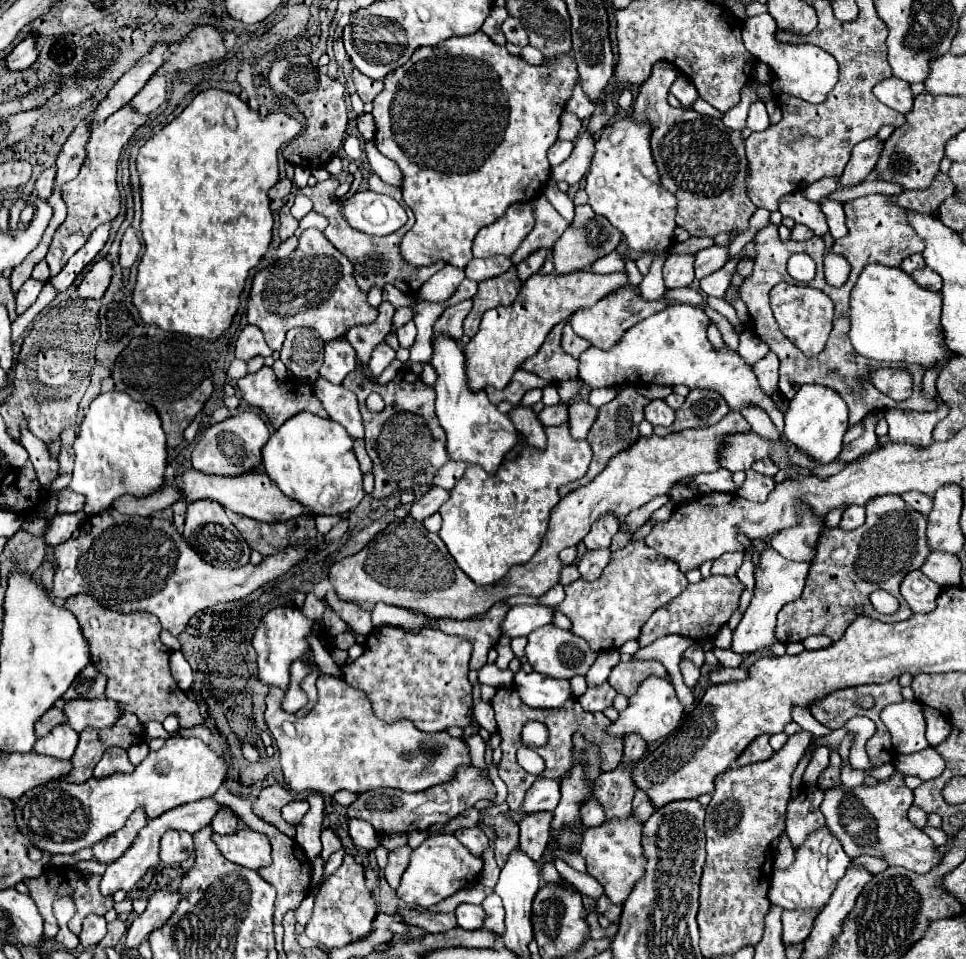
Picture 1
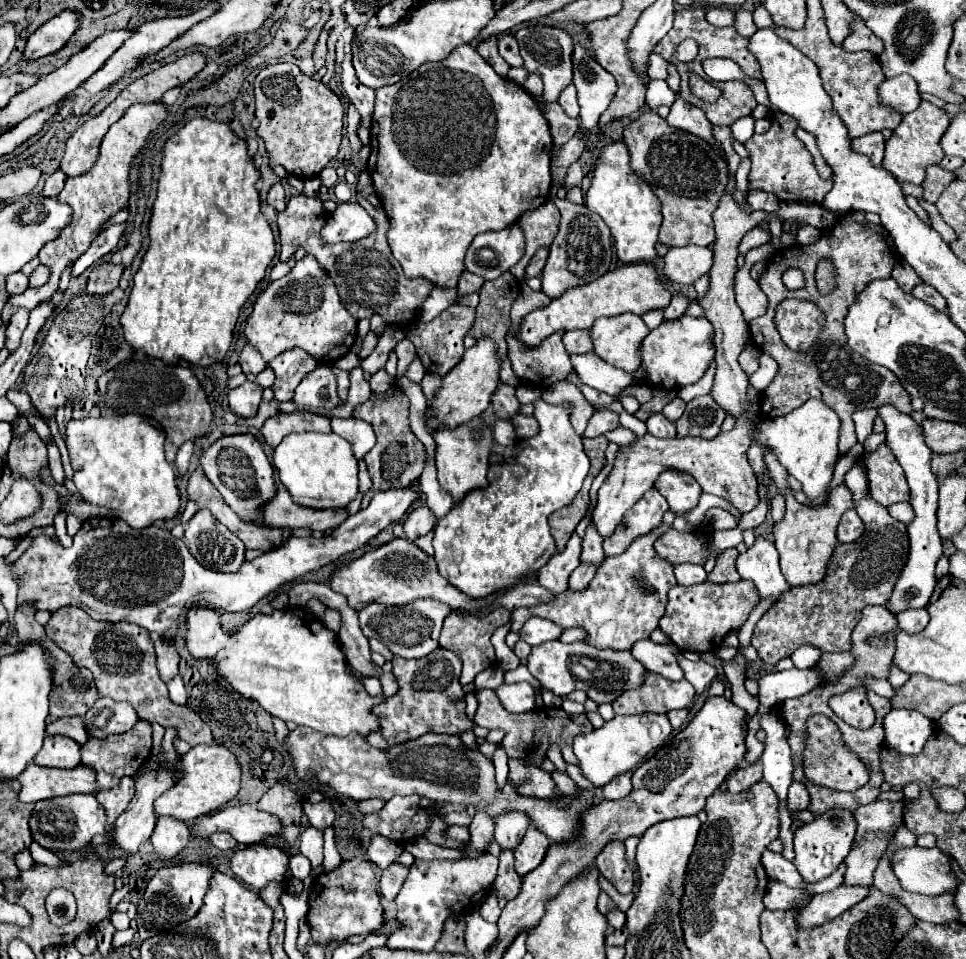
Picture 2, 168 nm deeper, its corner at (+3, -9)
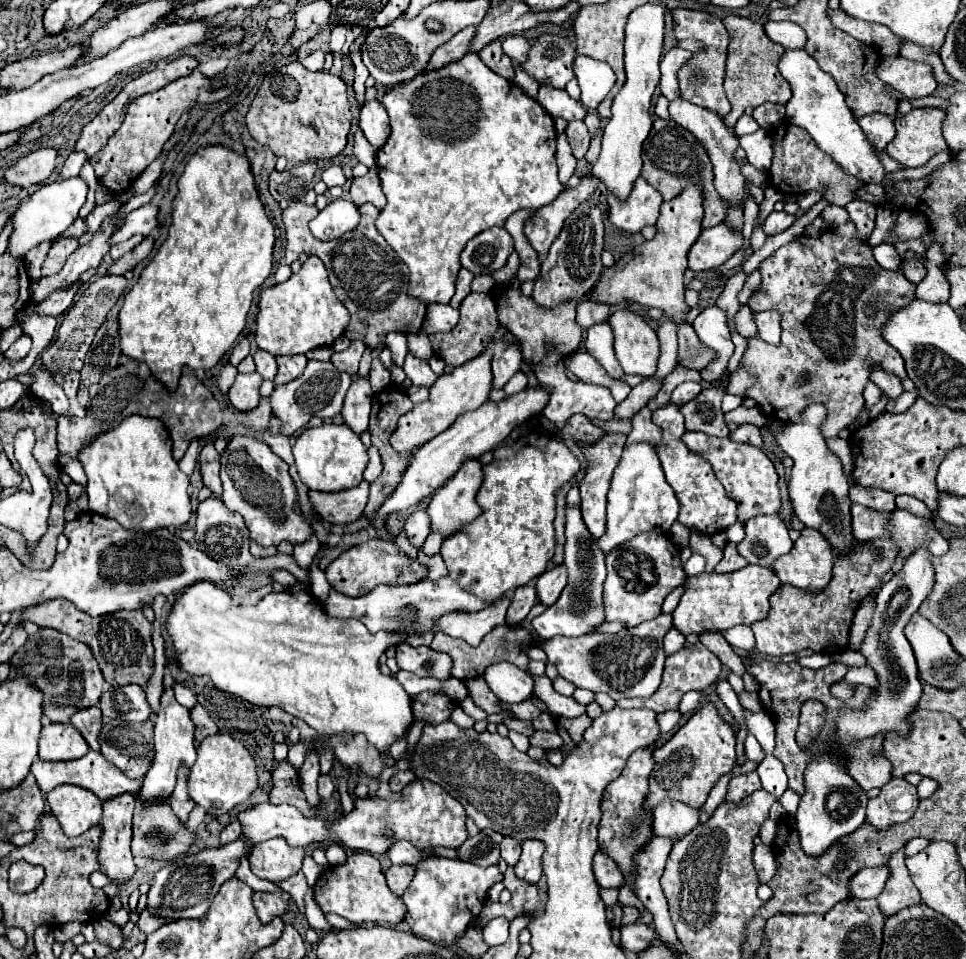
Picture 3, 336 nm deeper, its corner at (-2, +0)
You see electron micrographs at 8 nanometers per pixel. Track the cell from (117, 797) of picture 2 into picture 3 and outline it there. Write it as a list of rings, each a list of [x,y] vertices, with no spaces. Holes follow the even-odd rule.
[[[121,793],[113,799],[103,801],[103,819],[101,819],[101,845],[99,845],[99,861],[101,861],[101,873],[105,873],[113,883],[121,885],[129,881],[135,875],[135,863],[131,855],[131,817],[135,809],[135,795],[133,793]]]

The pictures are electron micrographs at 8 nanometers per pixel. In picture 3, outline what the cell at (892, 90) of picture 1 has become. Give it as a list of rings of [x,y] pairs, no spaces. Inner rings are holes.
[[[883,57],[877,73],[885,83],[903,93],[907,99],[927,97],[935,91],[937,81],[931,75],[931,67],[925,63],[909,61],[903,57]]]

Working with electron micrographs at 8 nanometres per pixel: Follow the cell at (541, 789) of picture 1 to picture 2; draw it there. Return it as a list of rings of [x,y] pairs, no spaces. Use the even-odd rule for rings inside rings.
[[[510,812],[510,814],[498,816],[494,838],[502,850],[514,850],[520,844],[528,826],[530,826],[530,820],[524,812]]]

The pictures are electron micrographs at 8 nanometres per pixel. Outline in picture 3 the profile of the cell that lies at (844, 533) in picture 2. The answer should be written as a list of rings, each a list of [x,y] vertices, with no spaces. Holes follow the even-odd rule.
[[[853,503],[853,505],[851,505],[851,517],[853,517],[853,519],[851,519],[853,535],[855,535],[857,539],[867,541],[867,539],[877,539],[877,537],[891,535],[891,537],[895,539],[895,543],[899,545],[897,563],[893,565],[893,571],[889,571],[889,575],[885,577],[883,583],[887,583],[887,581],[891,579],[891,575],[895,575],[897,569],[901,569],[903,559],[905,559],[915,547],[919,547],[919,545],[921,545],[921,547],[927,547],[933,555],[945,555],[945,553],[949,551],[949,541],[947,541],[945,537],[941,537],[941,535],[937,533],[937,529],[933,529],[933,525],[931,525],[929,519],[917,519],[915,515],[909,515],[907,511],[897,509],[897,511],[893,511],[891,515],[881,515],[881,513],[877,513],[877,511],[873,511],[873,509],[867,509],[867,507],[863,507],[863,505]]]

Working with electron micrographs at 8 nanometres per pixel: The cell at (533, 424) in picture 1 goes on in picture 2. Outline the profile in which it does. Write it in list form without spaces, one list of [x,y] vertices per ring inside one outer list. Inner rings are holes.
[[[500,384],[496,388],[496,392],[492,394],[492,408],[494,408],[496,416],[502,420],[510,420],[514,414],[518,414],[518,406],[520,406],[520,402],[516,400],[512,386]]]

